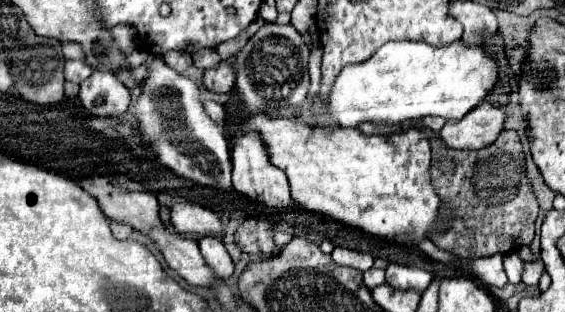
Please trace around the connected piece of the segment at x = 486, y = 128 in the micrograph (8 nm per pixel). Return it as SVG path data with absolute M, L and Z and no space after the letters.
M483 102L481 108L471 110L465 118L449 120L439 134L449 148L479 150L497 140L505 120L505 110Z

